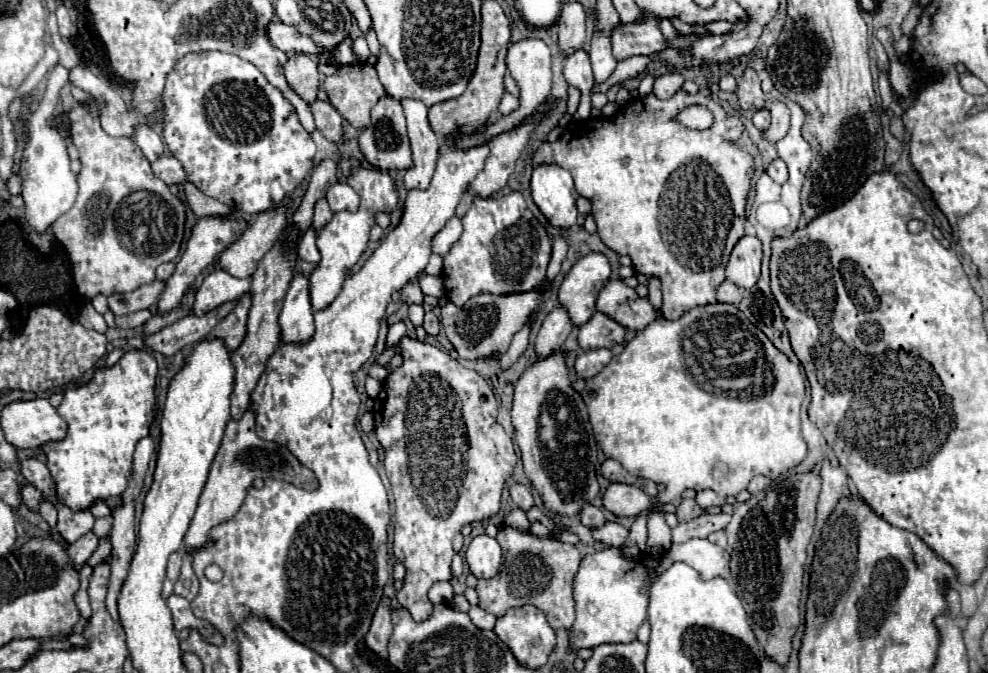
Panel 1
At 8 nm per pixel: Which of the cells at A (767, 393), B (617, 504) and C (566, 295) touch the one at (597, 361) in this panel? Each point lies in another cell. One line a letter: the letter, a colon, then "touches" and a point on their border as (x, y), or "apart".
A: touches (601, 370)
B: apart
C: apart

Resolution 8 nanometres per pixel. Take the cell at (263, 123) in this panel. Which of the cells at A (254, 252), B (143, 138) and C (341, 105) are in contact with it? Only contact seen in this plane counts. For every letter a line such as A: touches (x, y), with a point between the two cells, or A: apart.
A: touches (266, 211)
B: touches (165, 144)
C: apart

